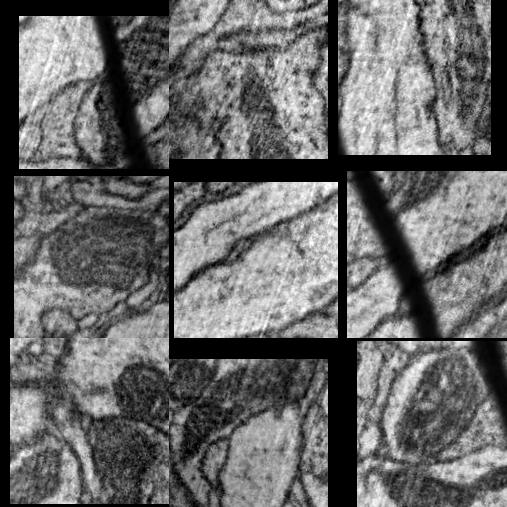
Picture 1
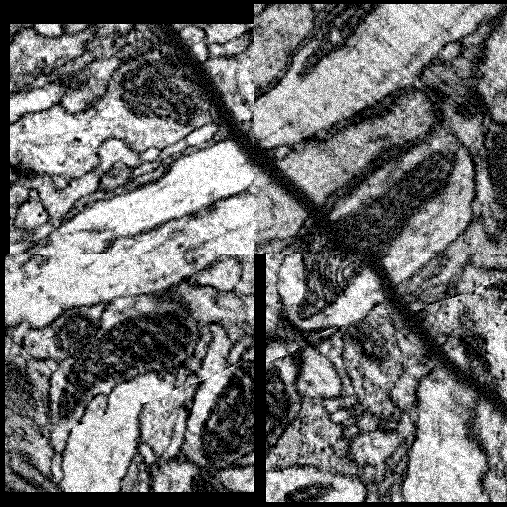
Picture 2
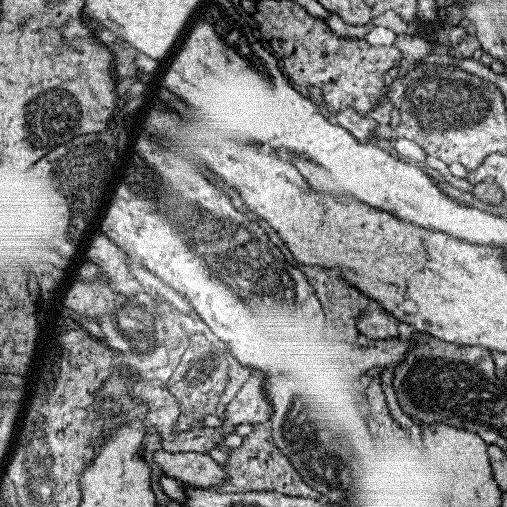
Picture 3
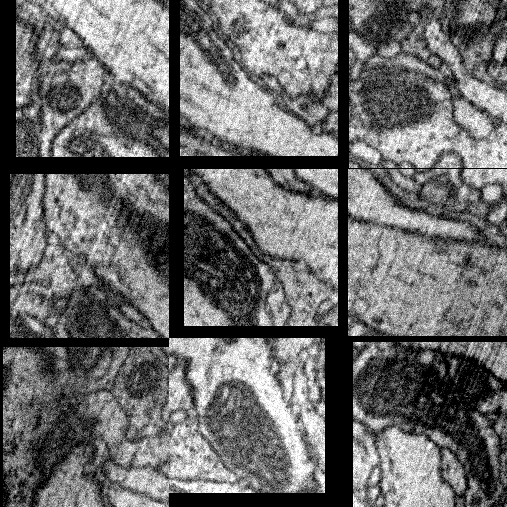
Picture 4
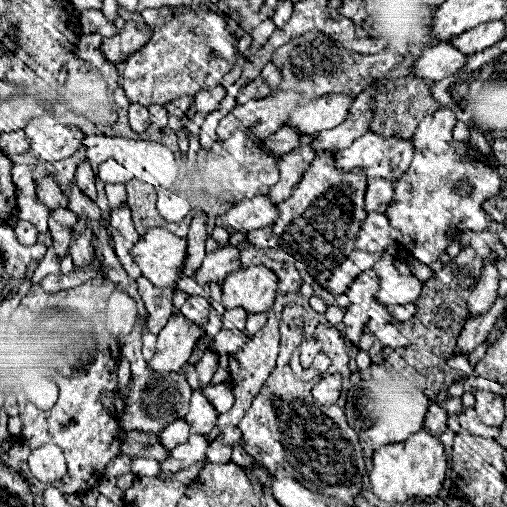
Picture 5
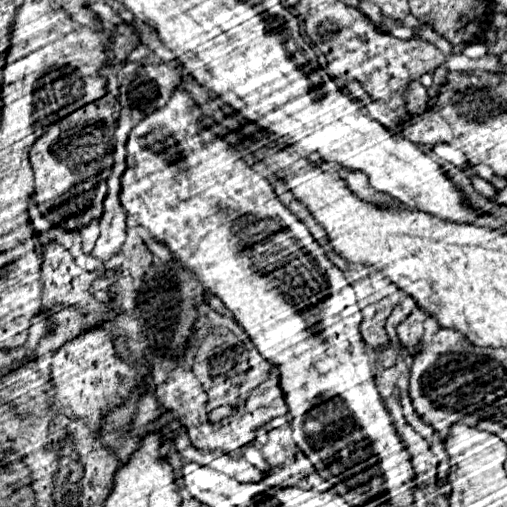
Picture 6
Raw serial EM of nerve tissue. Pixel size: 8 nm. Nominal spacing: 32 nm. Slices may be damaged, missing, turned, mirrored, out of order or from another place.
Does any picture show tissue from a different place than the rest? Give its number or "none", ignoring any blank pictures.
5

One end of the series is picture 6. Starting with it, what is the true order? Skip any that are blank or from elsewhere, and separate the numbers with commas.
6, 4, 3, 2, 1

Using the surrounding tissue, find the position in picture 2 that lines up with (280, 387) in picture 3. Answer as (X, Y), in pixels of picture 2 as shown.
(291, 362)

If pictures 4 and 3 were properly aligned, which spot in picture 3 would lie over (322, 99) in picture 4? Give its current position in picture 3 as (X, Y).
(368, 110)

